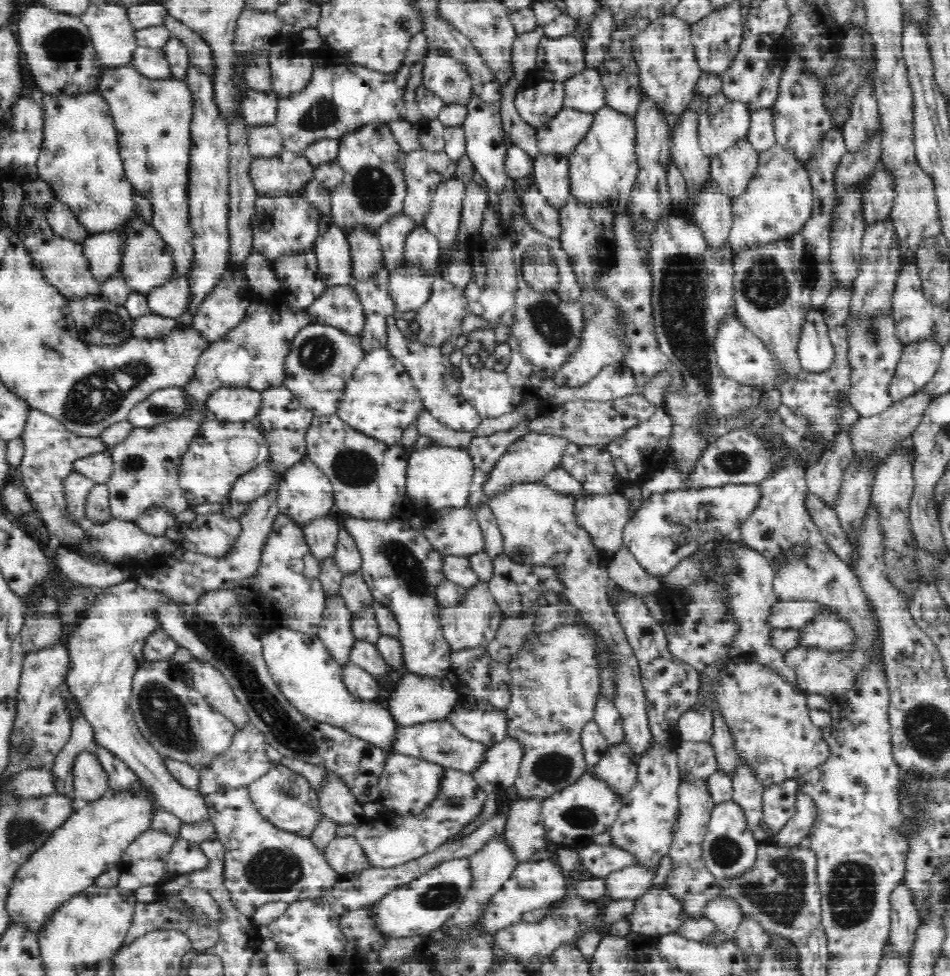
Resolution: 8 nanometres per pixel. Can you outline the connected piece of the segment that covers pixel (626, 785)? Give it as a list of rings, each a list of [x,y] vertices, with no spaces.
[[[625,740],[609,748],[601,760],[590,767],[589,772],[593,772],[593,775],[602,782],[609,784],[611,789],[622,798],[632,790],[638,776],[634,754],[625,744]]]

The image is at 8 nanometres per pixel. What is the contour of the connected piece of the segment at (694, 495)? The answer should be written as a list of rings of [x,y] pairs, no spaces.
[[[730,484],[708,488],[682,488],[672,492],[654,493],[644,500],[627,522],[623,546],[637,559],[646,572],[667,575],[682,559],[694,555],[699,548],[718,535],[737,533],[761,502],[761,487],[756,484]]]

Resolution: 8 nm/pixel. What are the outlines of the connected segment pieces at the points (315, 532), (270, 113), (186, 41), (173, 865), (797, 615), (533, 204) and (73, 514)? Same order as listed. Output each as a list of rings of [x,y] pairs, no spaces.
[[[336,513],[316,518],[304,526],[305,542],[319,564],[335,556],[340,528]]]
[[[248,89],[242,102],[242,117],[249,127],[275,125],[279,96],[270,91]]]
[[[170,14],[164,19],[163,25],[170,31],[171,38],[180,40],[180,43],[188,49],[191,66],[198,68],[203,74],[213,79],[215,71],[214,55],[211,54],[208,43],[202,41],[202,38],[195,34],[189,26]]]
[[[178,839],[166,860],[166,872],[190,873],[208,868],[210,859],[195,843]]]
[[[778,600],[772,606],[768,624],[770,628],[802,628],[816,615],[822,614],[823,605],[816,601]]]
[[[535,185],[522,195],[521,204],[523,204],[523,217],[530,226],[548,238],[559,238],[561,235],[559,211],[546,202]]]
[[[74,470],[64,479],[64,496],[66,499],[66,510],[74,523],[86,523],[86,498],[90,492],[94,481],[91,478],[78,474]]]

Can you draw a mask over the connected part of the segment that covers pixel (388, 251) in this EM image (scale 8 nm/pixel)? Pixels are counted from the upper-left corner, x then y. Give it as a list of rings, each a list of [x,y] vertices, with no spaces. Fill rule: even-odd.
[[[398,214],[386,222],[377,232],[383,252],[384,266],[387,270],[396,270],[405,265],[404,248],[406,236],[410,230],[415,229],[411,218],[405,214]]]

